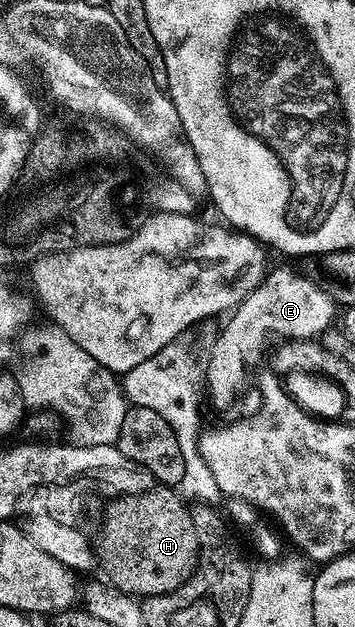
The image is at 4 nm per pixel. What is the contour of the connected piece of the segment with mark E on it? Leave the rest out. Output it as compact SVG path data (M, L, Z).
M270 267L261 285L243 303L232 309L229 321L220 325L214 342L208 348L205 386L208 403L229 408L249 380L249 367L261 360L273 336L286 336L289 342L312 340L329 328L338 305L324 287L293 268Z

